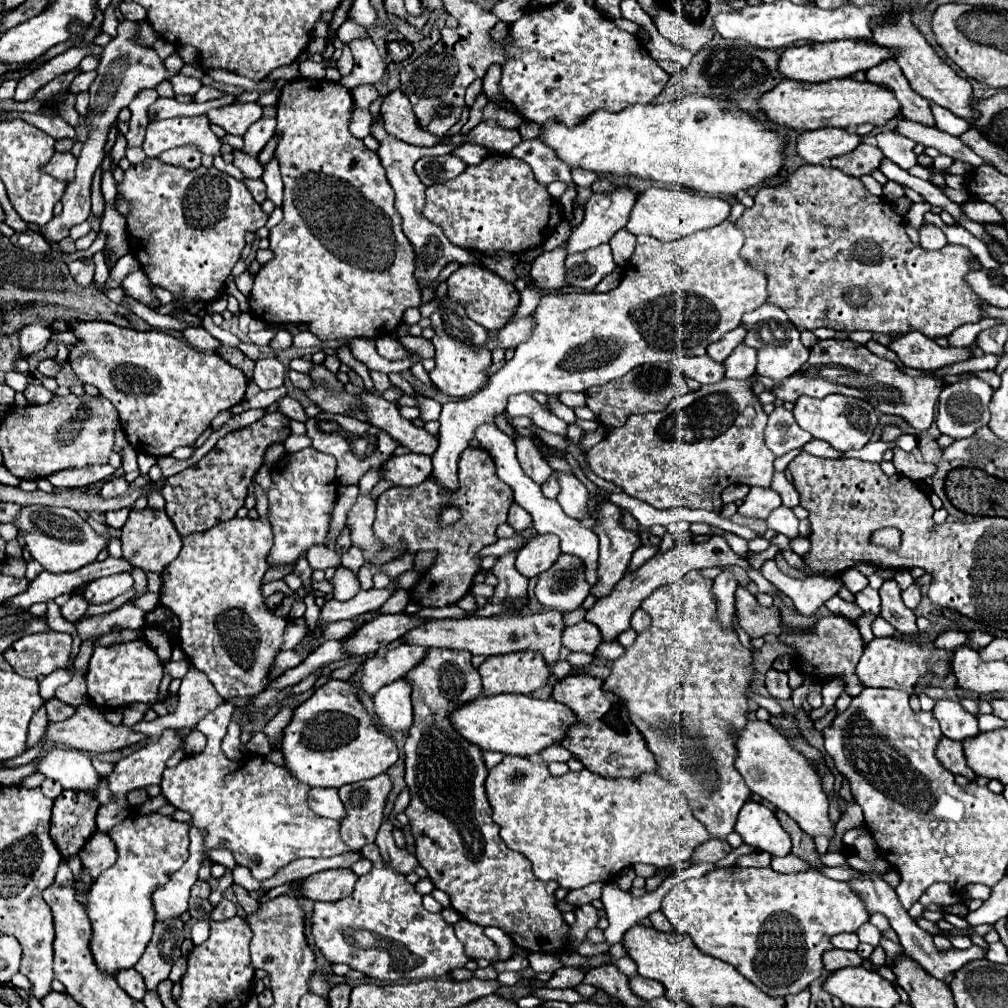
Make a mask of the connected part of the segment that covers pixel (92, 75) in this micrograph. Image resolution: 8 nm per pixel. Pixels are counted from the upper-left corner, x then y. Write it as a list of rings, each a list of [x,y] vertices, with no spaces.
[[[93,70],[93,72],[81,72],[73,82],[71,82],[71,86],[69,86],[69,90],[71,92],[83,92],[83,90],[89,90],[89,84],[93,82],[97,78],[97,70]]]

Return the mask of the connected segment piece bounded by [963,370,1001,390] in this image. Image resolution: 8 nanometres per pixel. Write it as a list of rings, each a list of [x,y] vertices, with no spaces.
[[[981,370],[981,372],[971,372],[971,374],[963,374],[963,376],[975,376],[975,378],[981,378],[981,380],[985,380],[987,384],[991,384],[995,390],[999,388],[999,384],[1001,384],[1001,378],[993,372],[993,370]]]

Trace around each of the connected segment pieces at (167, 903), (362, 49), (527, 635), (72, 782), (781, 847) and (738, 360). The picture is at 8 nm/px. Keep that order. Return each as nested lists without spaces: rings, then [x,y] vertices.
[[[191,828],[191,854],[189,860],[183,864],[181,870],[177,870],[171,880],[157,888],[153,892],[153,906],[157,920],[171,920],[181,916],[187,910],[187,900],[191,886],[197,882],[197,872],[203,866],[203,860],[207,858],[207,848],[203,848],[203,836],[197,828]]]
[[[357,38],[357,40],[351,40],[347,46],[353,52],[355,66],[353,66],[353,72],[349,76],[343,76],[339,80],[339,84],[343,84],[345,88],[351,90],[359,84],[379,82],[383,78],[383,72],[385,72],[385,62],[379,56],[373,40],[371,38]]]
[[[545,610],[537,614],[517,614],[517,616],[491,616],[491,618],[431,618],[419,628],[411,628],[405,636],[405,644],[435,646],[435,648],[455,648],[469,650],[471,654],[509,654],[519,650],[539,650],[547,662],[555,662],[561,650],[561,632],[565,630],[563,612]]]
[[[53,748],[49,750],[37,764],[37,772],[45,774],[51,780],[57,780],[65,790],[73,790],[73,792],[87,792],[89,796],[95,796],[95,800],[99,802],[99,806],[109,804],[109,800],[115,798],[115,794],[107,788],[107,778],[101,776],[93,764],[91,758],[79,750],[61,750],[61,748]]]
[[[747,800],[739,812],[735,832],[745,844],[769,852],[771,856],[785,856],[791,852],[791,838],[779,824],[777,816],[761,802]]]
[[[739,344],[731,356],[723,362],[725,366],[725,378],[733,378],[733,380],[747,380],[749,376],[755,374],[755,364],[757,364],[757,356],[755,350],[749,346]]]

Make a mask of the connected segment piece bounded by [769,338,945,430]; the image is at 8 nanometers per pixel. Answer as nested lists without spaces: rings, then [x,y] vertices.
[[[819,340],[811,348],[809,360],[803,364],[795,376],[789,376],[787,380],[777,382],[773,388],[769,388],[775,398],[783,402],[795,402],[797,396],[807,394],[815,398],[823,398],[827,394],[845,394],[853,398],[867,400],[883,414],[895,414],[903,416],[911,426],[925,430],[933,422],[935,402],[945,388],[941,380],[935,378],[913,378],[903,374],[893,362],[883,360],[875,354],[871,354],[865,346],[853,342],[853,340]]]

